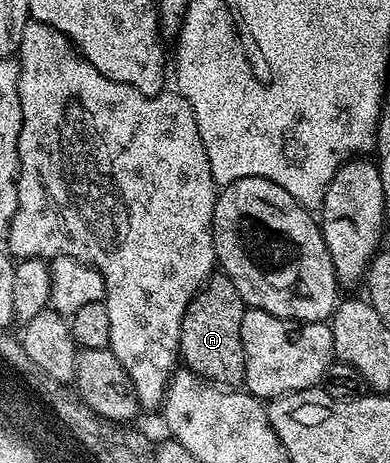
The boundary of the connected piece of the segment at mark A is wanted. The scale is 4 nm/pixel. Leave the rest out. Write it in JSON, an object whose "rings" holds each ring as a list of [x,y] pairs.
{"rings":[[[214,273],[205,280],[201,290],[193,296],[193,300],[187,305],[185,316],[181,322],[181,346],[180,358],[185,359],[184,366],[193,374],[201,376],[206,381],[212,381],[217,385],[224,385],[233,389],[245,382],[245,350],[241,340],[241,322],[243,313],[247,310],[245,302],[239,297],[239,289],[224,273]]]}

